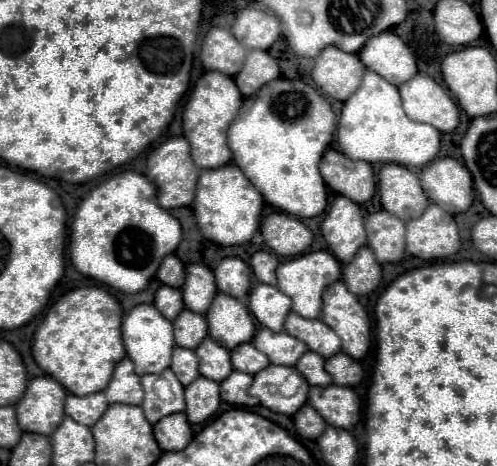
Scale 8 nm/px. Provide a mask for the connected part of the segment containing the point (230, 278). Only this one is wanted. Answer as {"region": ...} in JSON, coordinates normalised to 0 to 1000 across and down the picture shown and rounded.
{"region":[[[451,552],[431,577],[435,616],[475,642],[491,642],[503,624],[503,573],[479,552]]]}

